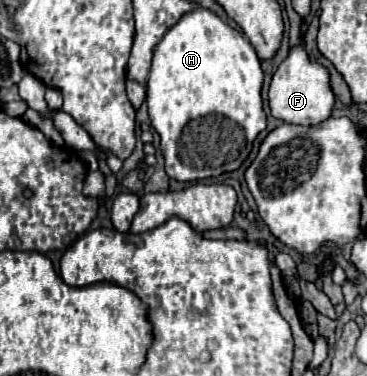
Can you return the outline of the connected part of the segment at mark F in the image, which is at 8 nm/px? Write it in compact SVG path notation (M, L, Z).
M302 45L292 49L288 57L280 63L276 73L272 75L268 89L268 105L272 117L284 123L304 125L304 127L322 123L324 119L330 117L334 107L334 93L328 85L328 71L318 63L310 63Z

